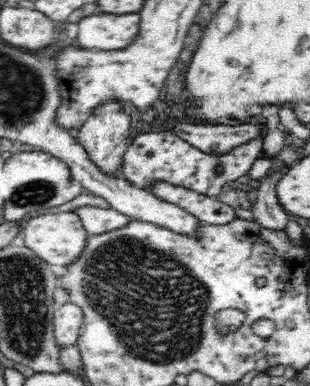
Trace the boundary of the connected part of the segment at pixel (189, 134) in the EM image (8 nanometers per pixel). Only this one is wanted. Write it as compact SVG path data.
M253 121L240 122L238 125L186 123L181 125L180 131L186 141L211 153L229 151L259 135L258 125Z

